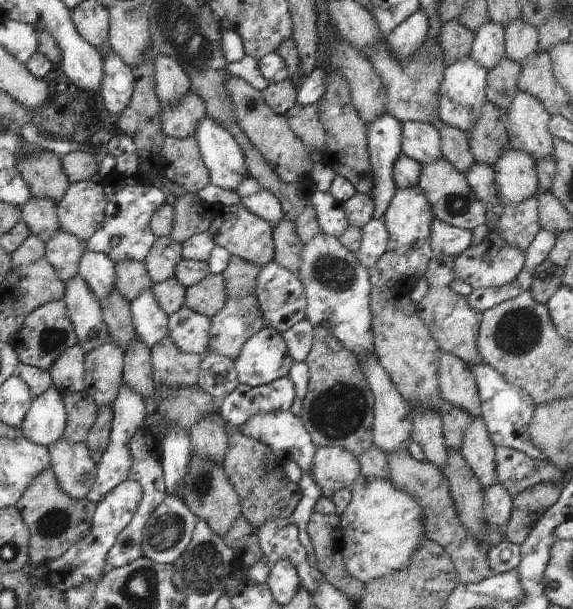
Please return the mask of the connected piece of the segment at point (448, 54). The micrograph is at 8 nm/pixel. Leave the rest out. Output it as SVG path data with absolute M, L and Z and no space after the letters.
M458 19L441 21L438 41L445 53L445 65L449 66L471 54L474 33Z

